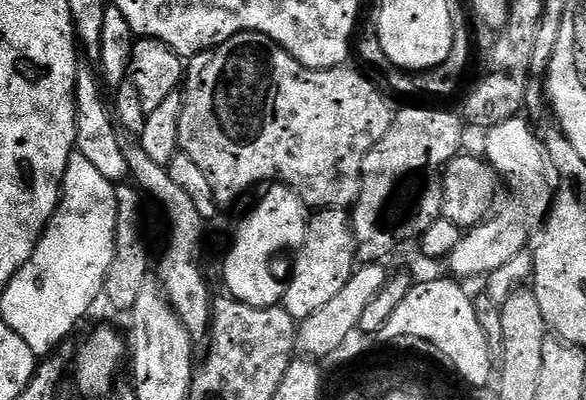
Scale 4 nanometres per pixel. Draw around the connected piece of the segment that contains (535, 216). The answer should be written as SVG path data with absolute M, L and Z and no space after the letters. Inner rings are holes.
M524 117L511 119L491 128L487 135L487 166L495 174L497 171L508 182L508 187L512 190L512 200L489 223L474 228L465 239L457 242L450 253L453 271L451 274L456 277L464 277L460 275L487 277L502 265L506 265L506 261L521 254L527 248L524 246L528 243L528 234L531 233L532 227L541 226L552 205L554 187L553 184L548 184L548 175L544 172L546 147L542 139L540 143L539 137L528 128Z

